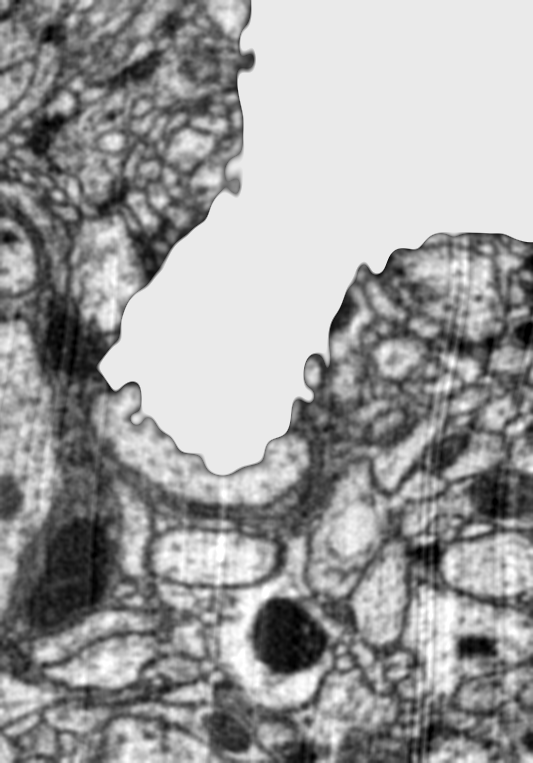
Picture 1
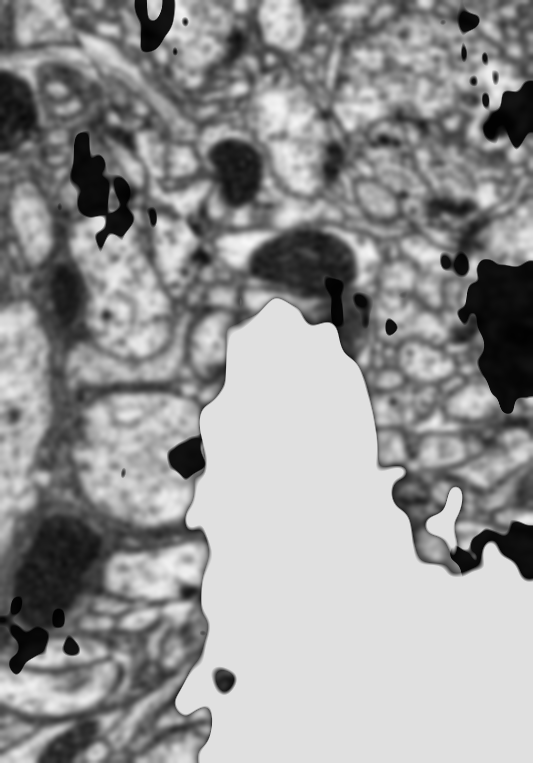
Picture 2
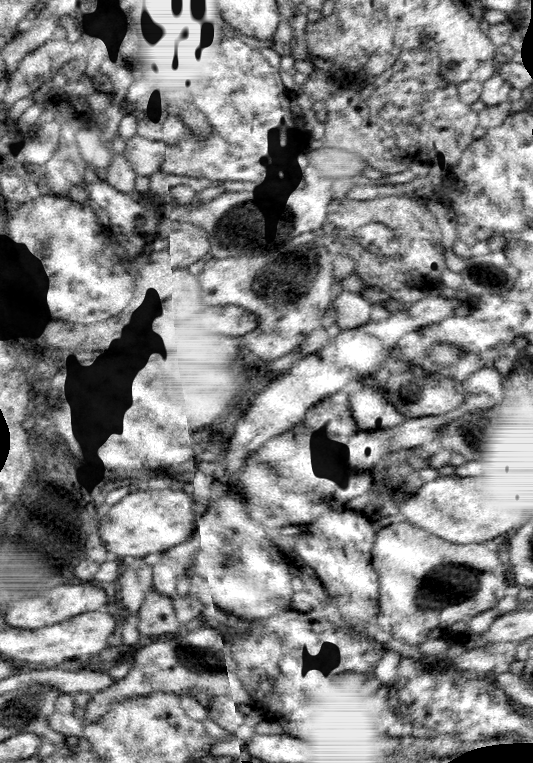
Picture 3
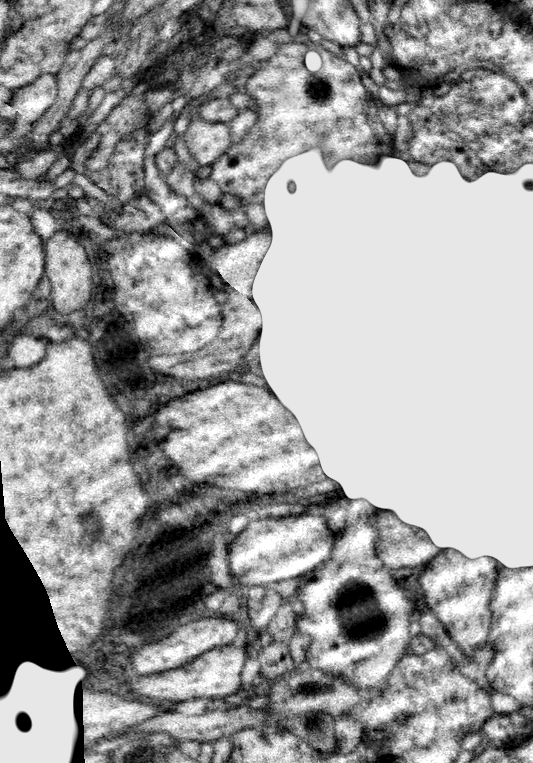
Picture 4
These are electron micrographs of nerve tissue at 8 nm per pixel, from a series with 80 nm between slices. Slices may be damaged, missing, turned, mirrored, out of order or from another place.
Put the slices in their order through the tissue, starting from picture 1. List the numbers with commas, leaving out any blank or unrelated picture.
1, 4, 3, 2

